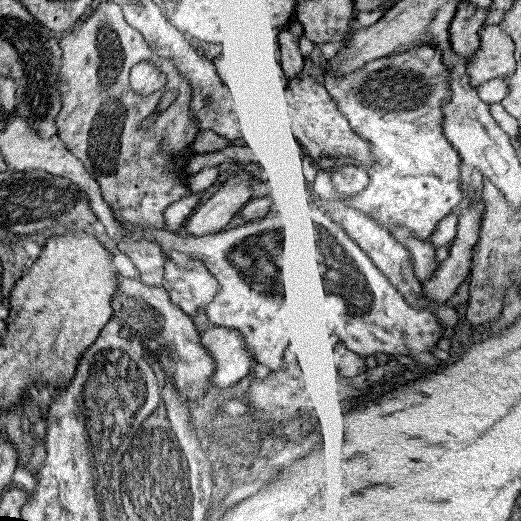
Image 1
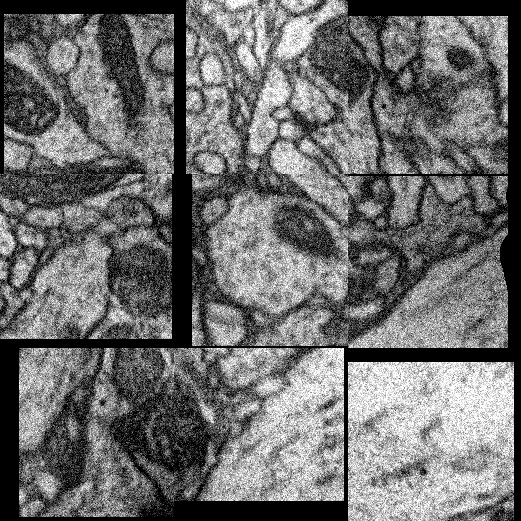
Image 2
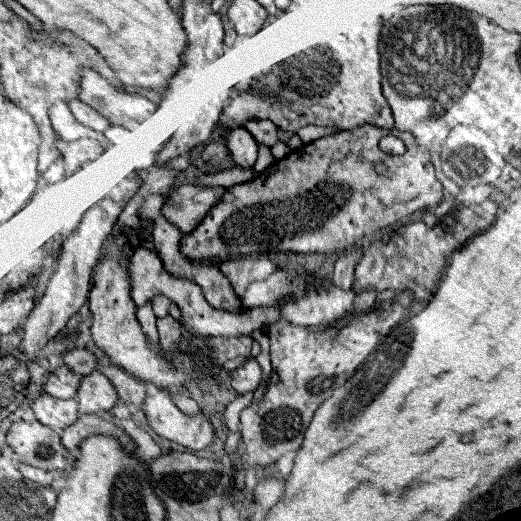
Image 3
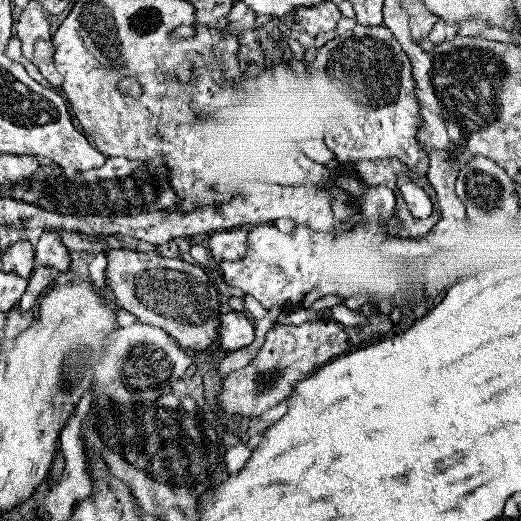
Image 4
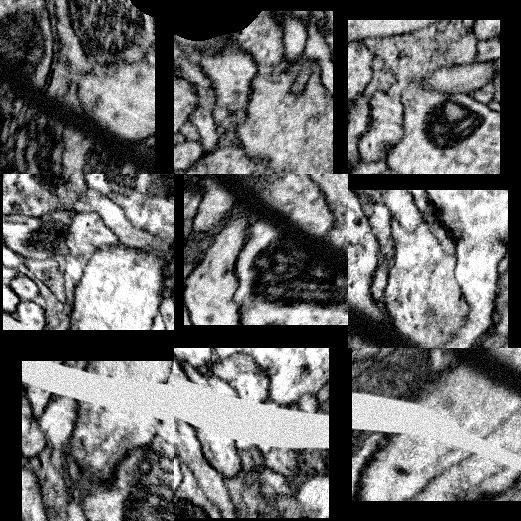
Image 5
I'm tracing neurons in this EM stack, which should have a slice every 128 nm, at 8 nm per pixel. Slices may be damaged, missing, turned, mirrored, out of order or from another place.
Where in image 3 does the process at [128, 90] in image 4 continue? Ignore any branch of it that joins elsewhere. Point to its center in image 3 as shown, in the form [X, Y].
[8, 136]

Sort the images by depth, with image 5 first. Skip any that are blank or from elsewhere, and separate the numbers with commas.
5, 1, 2, 4, 3

